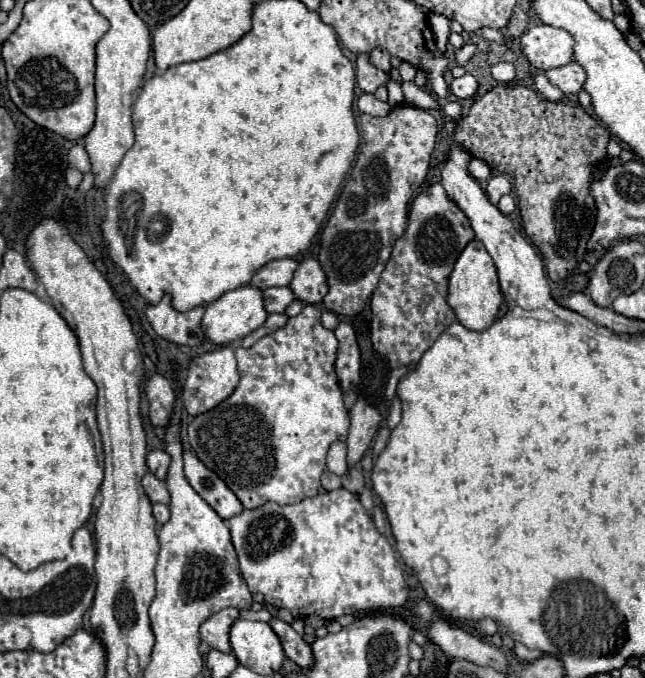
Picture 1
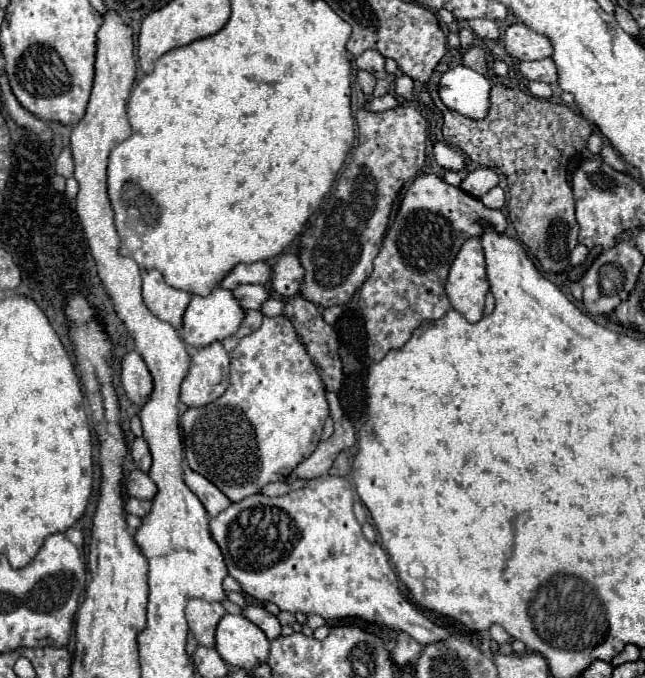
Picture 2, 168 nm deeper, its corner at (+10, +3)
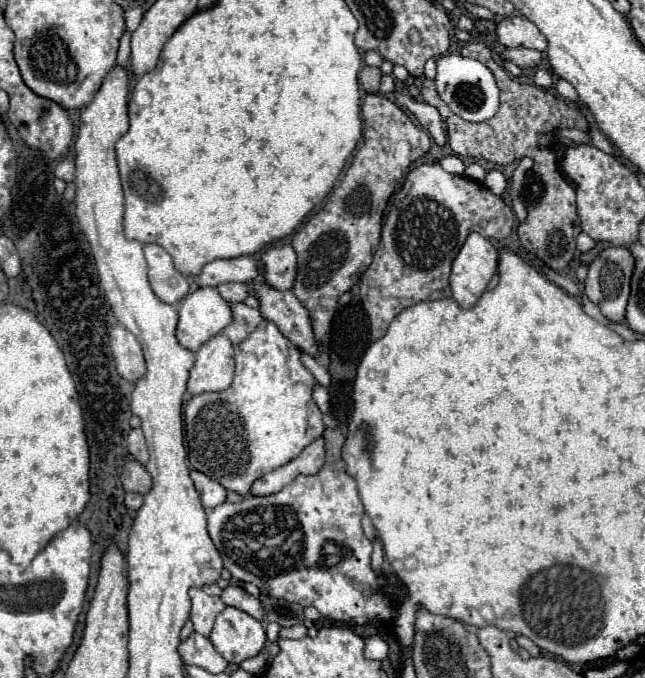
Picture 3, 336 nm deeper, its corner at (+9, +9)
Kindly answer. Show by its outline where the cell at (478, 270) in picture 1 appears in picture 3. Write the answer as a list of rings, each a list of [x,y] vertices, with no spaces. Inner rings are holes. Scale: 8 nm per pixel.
[[[470,233],[452,263],[452,297],[462,309],[476,305],[488,281],[498,271],[498,249],[480,233]]]

